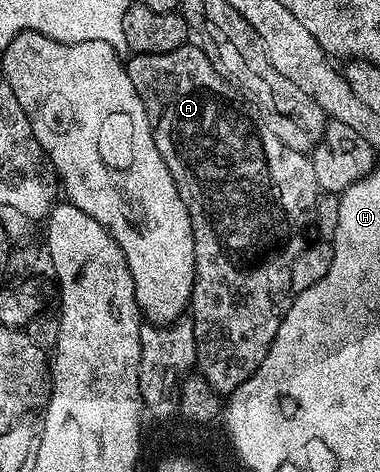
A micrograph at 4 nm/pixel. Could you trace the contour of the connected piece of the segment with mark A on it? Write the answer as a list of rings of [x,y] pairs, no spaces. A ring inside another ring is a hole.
[[[187,41],[179,49],[171,49],[167,53],[130,54],[125,68],[127,77],[131,77],[131,85],[135,85],[135,93],[139,93],[139,97],[143,101],[143,109],[147,113],[147,121],[151,125],[151,133],[155,137],[155,149],[159,149],[159,157],[163,157],[163,161],[167,161],[167,169],[171,169],[175,189],[179,189],[179,197],[183,197],[183,205],[189,207],[191,229],[195,241],[195,273],[197,274],[193,282],[191,300],[191,322],[195,329],[195,341],[197,342],[195,367],[216,392],[232,393],[239,385],[243,385],[243,381],[252,377],[255,369],[259,369],[263,357],[267,357],[267,349],[271,349],[271,341],[275,341],[275,333],[279,333],[279,325],[294,298],[295,292],[291,285],[291,265],[295,265],[295,257],[299,257],[299,253],[307,245],[305,234],[314,226],[313,210],[319,194],[313,160],[306,152],[287,149],[287,145],[283,145],[283,141],[279,141],[279,137],[275,137],[275,133],[271,133],[271,129],[267,129],[265,122],[259,118],[258,112],[251,106],[250,100],[218,71],[204,46],[192,47],[192,42]]]

